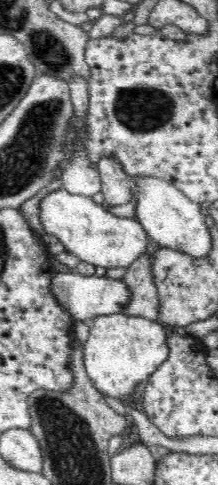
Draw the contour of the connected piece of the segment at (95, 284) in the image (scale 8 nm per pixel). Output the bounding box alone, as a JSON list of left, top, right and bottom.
[51,272,129,322]

